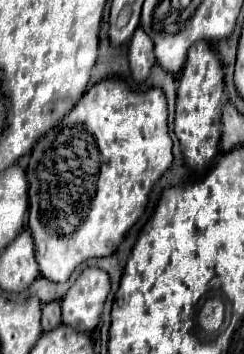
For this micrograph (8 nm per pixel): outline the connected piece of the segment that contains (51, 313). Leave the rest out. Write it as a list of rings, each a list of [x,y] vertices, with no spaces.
[[[50,301],[42,305],[42,327],[44,331],[50,331],[60,325],[60,303]]]

